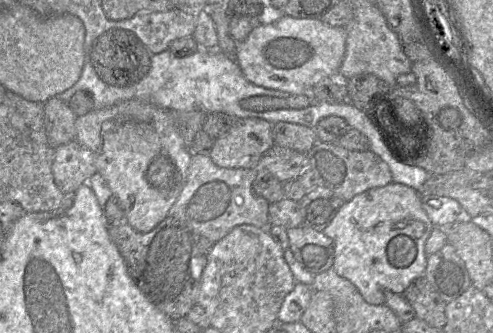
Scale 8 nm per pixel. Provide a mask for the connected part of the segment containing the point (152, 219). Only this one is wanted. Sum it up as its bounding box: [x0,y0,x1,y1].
[75,99,192,232]

